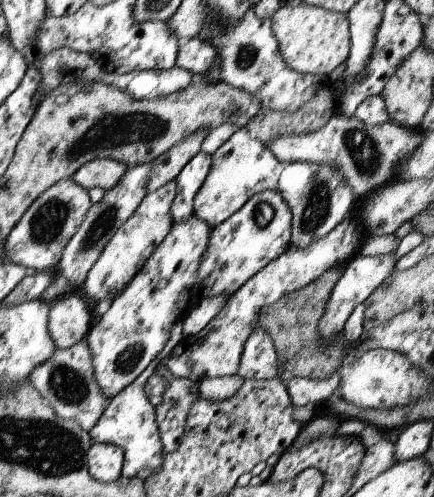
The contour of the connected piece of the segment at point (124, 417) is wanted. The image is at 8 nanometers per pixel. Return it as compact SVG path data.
M183 319L175 323L169 337L169 341L165 345L160 354L149 363L149 366L131 385L128 385L119 395L112 397L108 403L108 409L104 415L100 417L100 423L89 432L91 439L104 443L113 443L117 447L121 447L124 453L124 464L122 467L122 476L128 478L139 478L147 481L150 476L159 475L161 467L163 467L163 459L165 459L165 451L161 441L159 427L155 415L155 406L149 401L145 395L145 383L151 377L163 359L182 339Z

